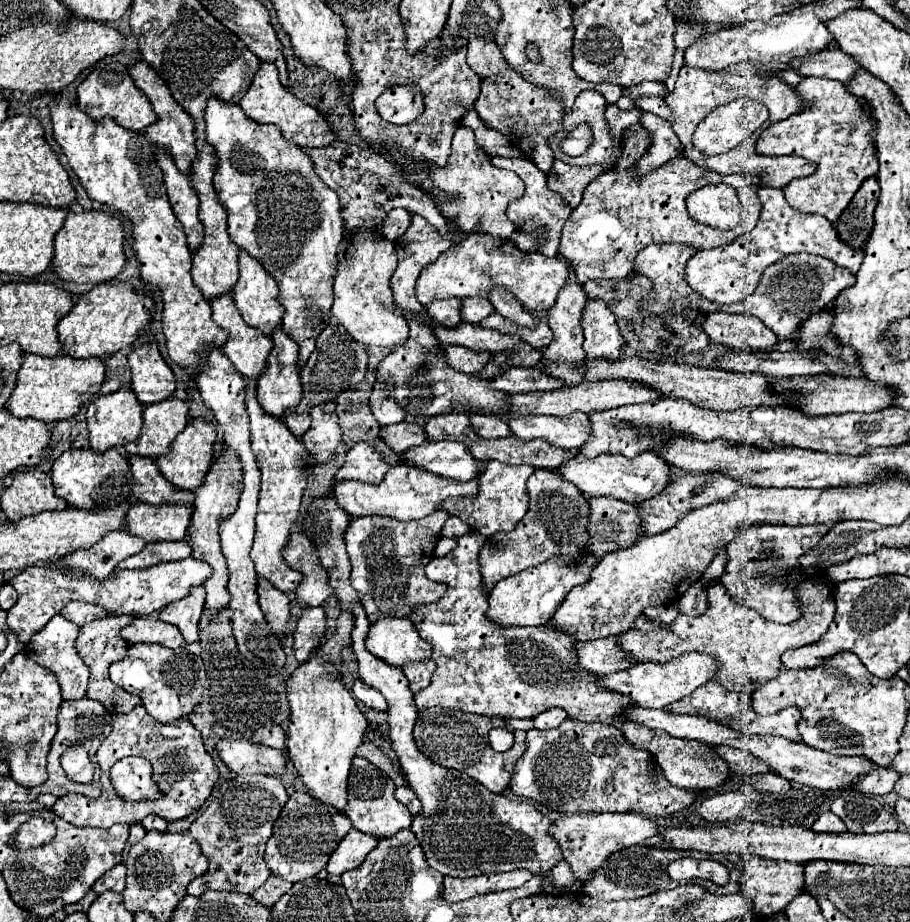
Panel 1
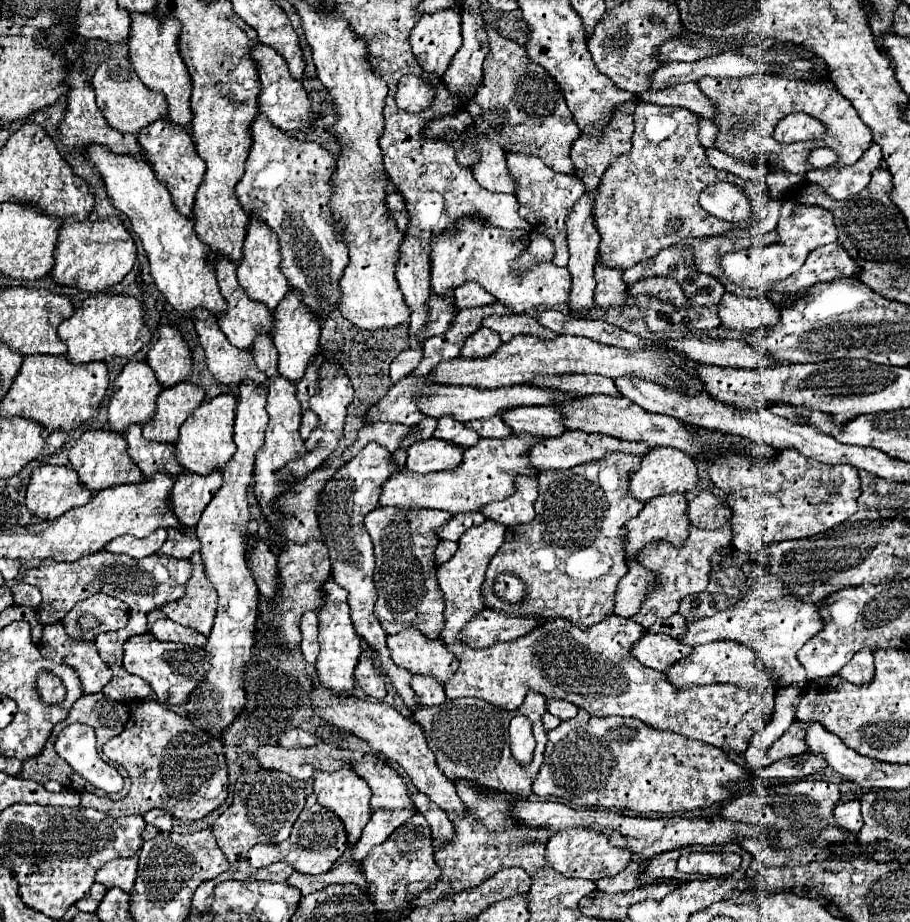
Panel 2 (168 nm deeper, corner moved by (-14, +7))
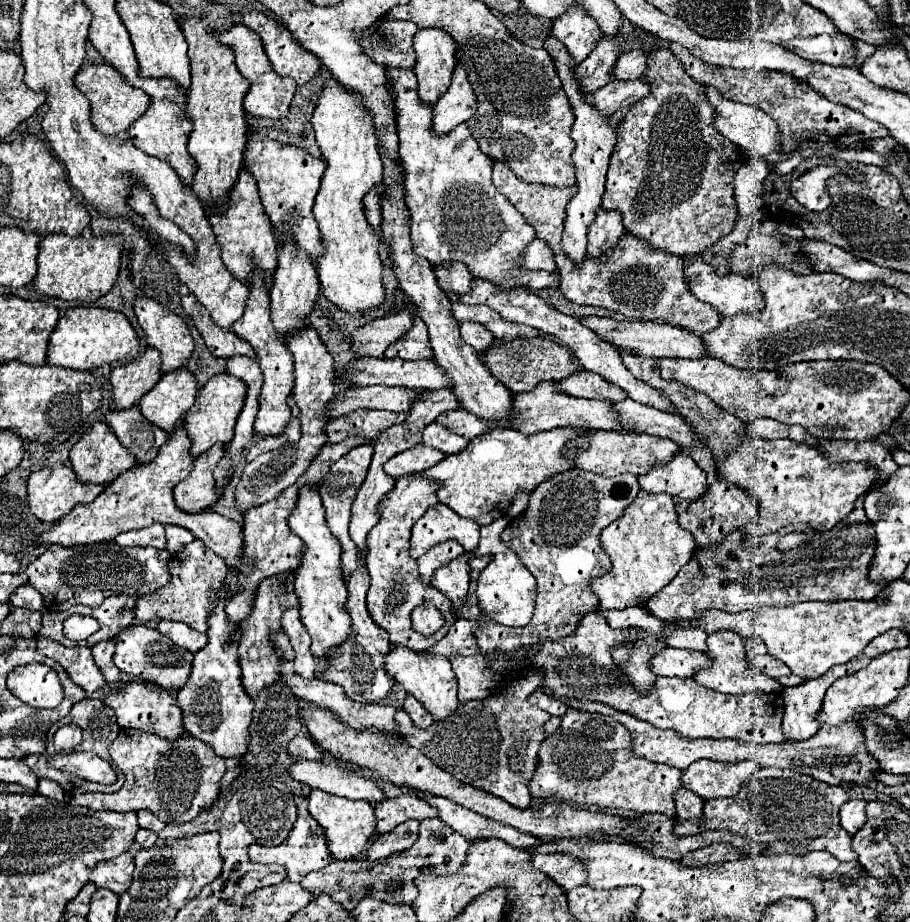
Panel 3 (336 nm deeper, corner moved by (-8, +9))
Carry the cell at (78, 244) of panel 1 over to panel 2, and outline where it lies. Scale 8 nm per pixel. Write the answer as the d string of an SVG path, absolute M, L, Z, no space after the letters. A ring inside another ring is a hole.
M68 217L62 221L58 231L58 243L54 249L54 267L52 267L52 279L58 285L66 287L78 287L80 291L88 293L100 293L108 287L120 283L124 275L132 269L136 259L136 245L132 235L124 229L118 217L106 219L106 221L78 221L74 217Z

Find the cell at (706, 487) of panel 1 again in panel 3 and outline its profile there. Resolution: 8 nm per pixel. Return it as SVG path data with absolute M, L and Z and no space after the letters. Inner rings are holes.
M640 491L634 503L626 507L622 517L602 531L600 543L612 559L612 569L604 577L592 579L590 585L600 597L600 607L604 611L634 607L640 605L640 601L654 597L676 577L696 549L694 537L676 521L672 497L652 495L646 491Z

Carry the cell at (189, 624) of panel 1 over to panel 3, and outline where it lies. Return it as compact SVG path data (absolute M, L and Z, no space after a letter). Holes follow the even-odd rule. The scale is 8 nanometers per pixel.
M194 539L192 543L188 543L184 547L184 551L174 553L170 563L168 563L168 571L172 575L170 585L162 587L160 591L156 591L154 595L146 595L140 597L136 601L134 607L134 615L140 623L148 623L148 621L160 621L160 619L168 619L168 621L180 621L190 625L192 629L204 633L208 629L206 625L206 617L210 613L212 607L212 589L220 589L226 575L226 563L222 557L218 557L216 553L212 553L212 549L208 549L202 541Z

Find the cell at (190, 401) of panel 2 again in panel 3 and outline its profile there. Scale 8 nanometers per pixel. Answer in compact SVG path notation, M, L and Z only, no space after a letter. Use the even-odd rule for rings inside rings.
M182 367L162 375L154 389L140 399L140 411L152 425L172 433L182 423L186 411L194 405L196 393L196 377Z

